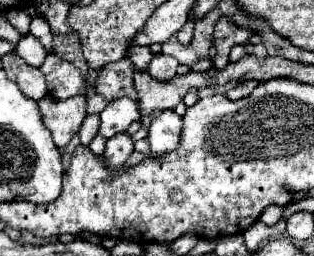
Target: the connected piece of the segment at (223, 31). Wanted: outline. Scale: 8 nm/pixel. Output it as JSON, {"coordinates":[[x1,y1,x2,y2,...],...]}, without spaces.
{"coordinates":[[220,17,214,29,214,47,216,47,216,57,214,57,214,67,222,69,228,65,228,53,234,45,246,43,254,33,250,29,240,29,234,25,228,17]]}

